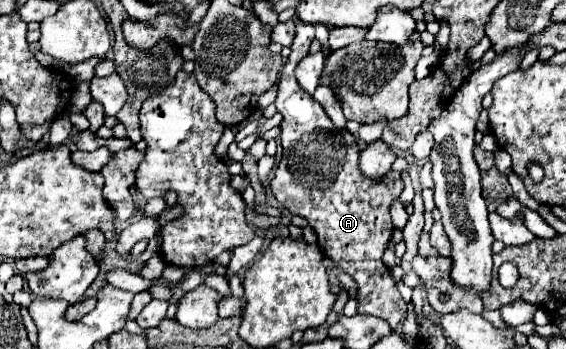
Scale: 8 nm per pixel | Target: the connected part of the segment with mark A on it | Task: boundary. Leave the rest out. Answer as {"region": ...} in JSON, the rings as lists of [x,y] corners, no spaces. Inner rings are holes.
{"region":[[[297,17],[293,21],[297,25],[297,33],[291,45],[291,55],[279,77],[279,93],[275,99],[275,107],[283,115],[283,157],[271,181],[271,191],[293,215],[301,215],[309,221],[317,233],[317,245],[321,251],[357,281],[359,313],[377,315],[389,321],[395,329],[407,313],[407,303],[399,295],[391,271],[381,257],[393,233],[389,207],[391,201],[403,191],[403,179],[395,171],[389,171],[381,183],[375,179],[365,179],[357,165],[357,139],[347,129],[333,127],[325,111],[321,111],[321,105],[311,99],[307,91],[301,91],[301,85],[295,79],[295,65],[309,51],[309,43],[315,37],[315,27],[301,23]],[[327,179],[331,181],[331,187],[325,189],[321,181]]]}

